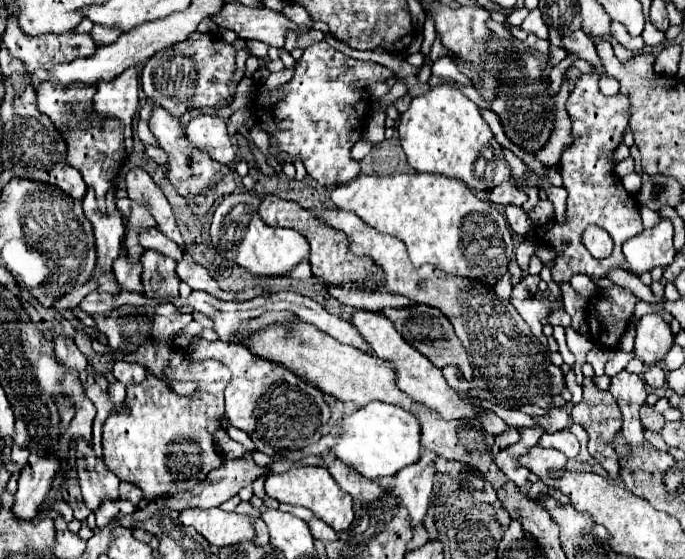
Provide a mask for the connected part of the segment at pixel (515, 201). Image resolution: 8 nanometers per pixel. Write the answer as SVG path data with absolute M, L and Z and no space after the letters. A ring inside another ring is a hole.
M506 181L506 183L494 187L488 193L488 201L496 203L496 205L516 205L516 207L522 207L528 201L528 197L512 181Z

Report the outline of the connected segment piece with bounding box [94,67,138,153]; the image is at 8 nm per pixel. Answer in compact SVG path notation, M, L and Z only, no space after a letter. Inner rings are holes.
M130 67L108 83L98 83L94 107L100 117L114 117L124 124L125 150L133 150L132 121L138 111L138 71Z

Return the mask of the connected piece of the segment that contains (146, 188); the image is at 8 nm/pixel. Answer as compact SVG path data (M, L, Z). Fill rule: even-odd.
M130 169L126 173L126 191L132 201L144 203L148 211L152 211L152 217L156 219L156 229L168 235L168 239L172 239L174 243L178 243L180 249L184 249L184 239L174 221L174 213L152 177L142 169Z

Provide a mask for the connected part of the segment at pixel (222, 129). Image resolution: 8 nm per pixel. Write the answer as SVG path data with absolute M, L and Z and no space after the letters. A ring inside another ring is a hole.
M204 113L190 119L186 125L186 137L196 143L198 149L206 151L214 161L232 165L234 163L234 147L230 143L226 121L216 113Z

